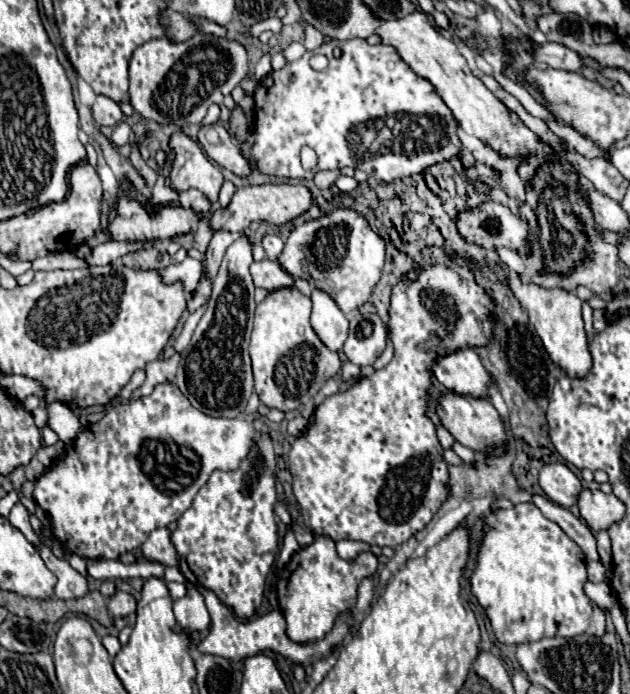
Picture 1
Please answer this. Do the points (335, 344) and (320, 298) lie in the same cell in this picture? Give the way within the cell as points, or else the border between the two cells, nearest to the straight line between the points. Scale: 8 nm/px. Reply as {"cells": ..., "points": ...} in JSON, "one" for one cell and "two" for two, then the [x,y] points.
{"cells":"one","points":[[329,321]]}

